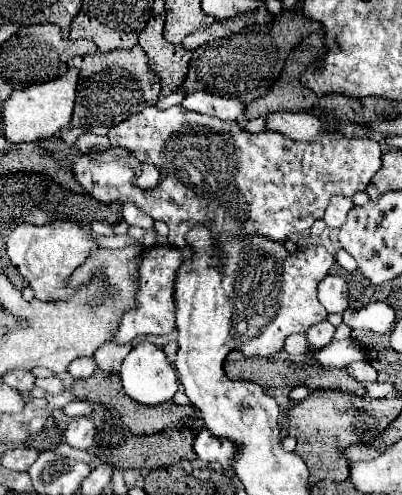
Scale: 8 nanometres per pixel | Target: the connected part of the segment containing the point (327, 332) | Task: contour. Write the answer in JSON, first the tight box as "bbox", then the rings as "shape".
{"bbox":[305,320,335,350],"shape":[[[323,320],[323,322],[319,322],[319,324],[313,324],[313,326],[305,332],[305,338],[307,338],[307,342],[309,342],[309,348],[311,348],[311,350],[317,350],[319,346],[329,344],[333,332],[335,332],[335,326],[331,326],[327,320]]]}

